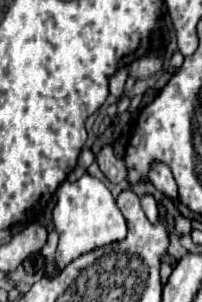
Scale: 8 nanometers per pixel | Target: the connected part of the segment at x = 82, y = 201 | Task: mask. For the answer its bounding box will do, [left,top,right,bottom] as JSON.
[52,173,126,270]

